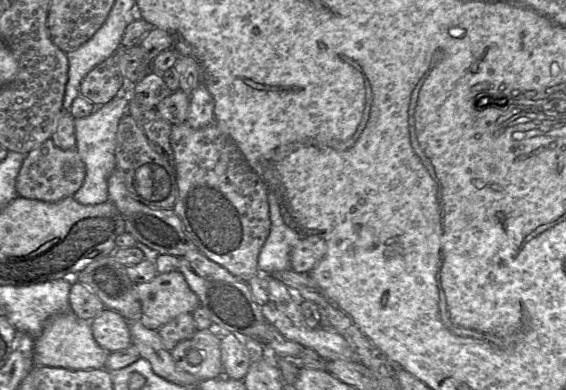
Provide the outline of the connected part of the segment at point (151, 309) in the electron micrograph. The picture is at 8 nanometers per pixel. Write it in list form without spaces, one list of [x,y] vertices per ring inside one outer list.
[[[178,270],[157,273],[152,280],[134,285],[133,290],[141,302],[141,321],[153,330],[180,314],[192,313],[199,305],[197,295]]]

